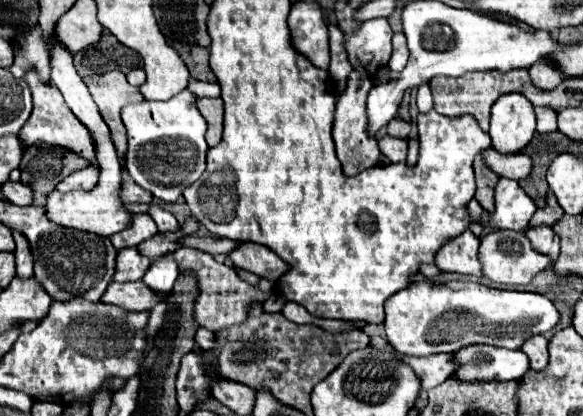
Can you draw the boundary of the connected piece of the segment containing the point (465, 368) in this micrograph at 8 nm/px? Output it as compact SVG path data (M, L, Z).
M472 344L468 348L456 350L452 354L452 360L460 360L460 368L456 368L452 378L464 380L466 384L480 384L480 380L520 380L530 368L528 356L522 350L508 350L482 344Z

